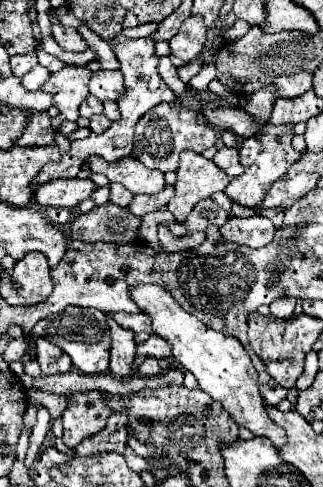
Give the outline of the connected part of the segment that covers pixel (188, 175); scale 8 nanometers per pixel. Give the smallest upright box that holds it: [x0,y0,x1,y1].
[167,150,229,222]

